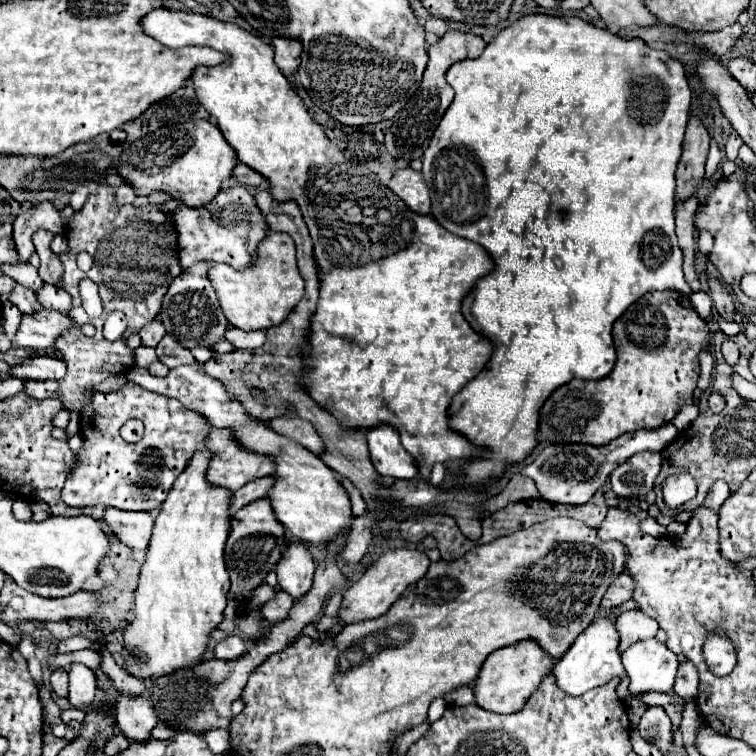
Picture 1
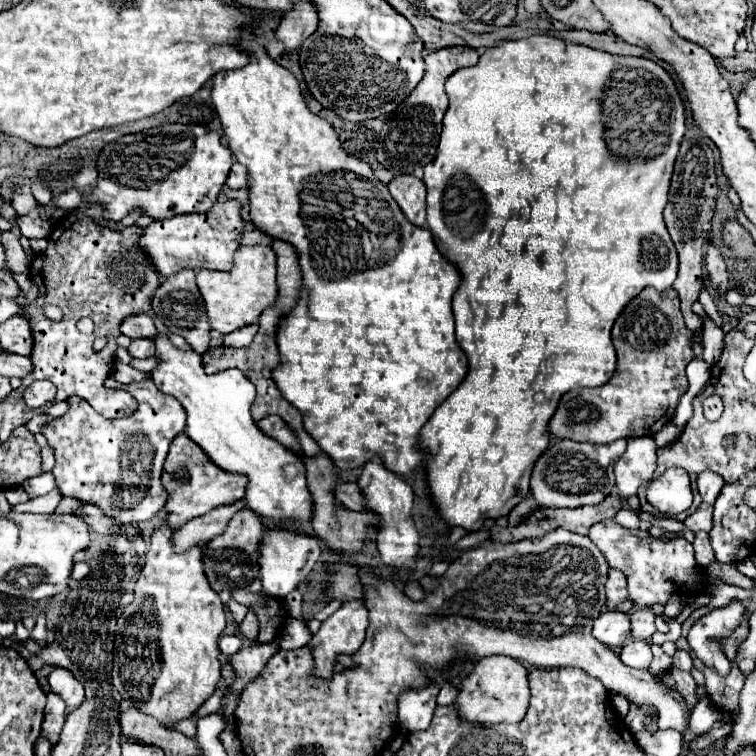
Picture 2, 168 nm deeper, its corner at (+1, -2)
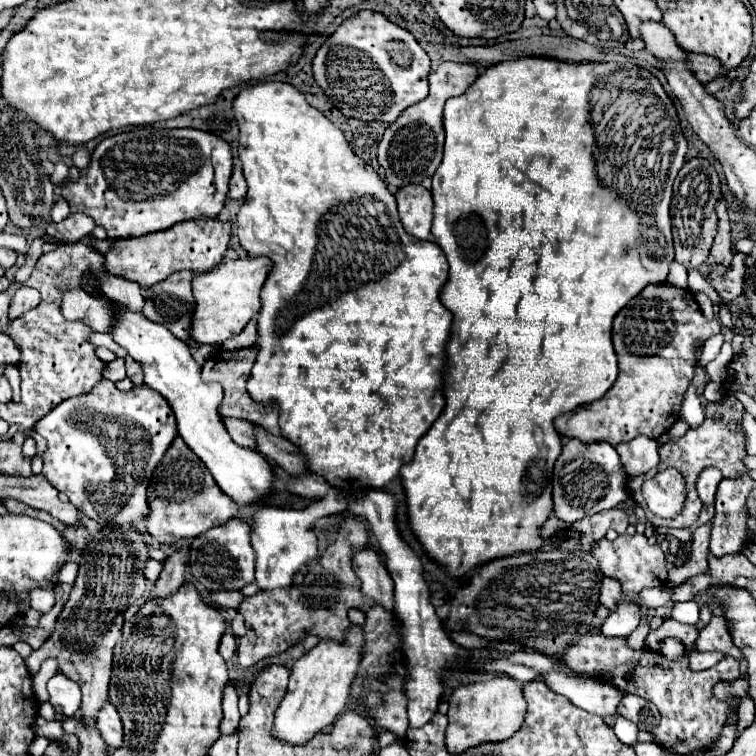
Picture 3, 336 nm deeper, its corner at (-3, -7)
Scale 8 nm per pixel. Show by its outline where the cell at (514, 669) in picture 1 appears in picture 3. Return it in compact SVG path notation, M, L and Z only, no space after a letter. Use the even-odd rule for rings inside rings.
M509 675L461 685L449 697L449 727L445 737L447 749L451 753L461 753L487 741L503 741L521 729L521 725L525 723L525 713L527 701L523 697L523 689Z

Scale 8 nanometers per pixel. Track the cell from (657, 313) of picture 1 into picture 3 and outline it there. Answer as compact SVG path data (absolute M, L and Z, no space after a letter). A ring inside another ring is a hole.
M669 283L645 287L613 321L613 345L621 363L617 381L601 399L557 417L555 429L567 439L575 437L587 445L605 441L613 447L637 435L661 437L679 419L681 401L691 385L697 363L695 343L719 331L721 323L703 317L689 289L679 289Z

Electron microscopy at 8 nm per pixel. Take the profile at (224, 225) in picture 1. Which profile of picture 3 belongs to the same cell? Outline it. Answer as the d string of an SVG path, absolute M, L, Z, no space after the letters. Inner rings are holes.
M197 219L197 221L181 221L165 231L149 233L137 239L117 239L109 253L105 255L105 267L113 275L121 275L129 281L137 281L143 287L155 285L167 279L175 271L195 271L205 273L215 269L229 247L233 231L233 221L219 219Z

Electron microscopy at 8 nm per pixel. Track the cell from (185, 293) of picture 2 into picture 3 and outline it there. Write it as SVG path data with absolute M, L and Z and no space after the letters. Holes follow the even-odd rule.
M179 271L153 287L145 287L143 313L147 319L165 325L175 337L191 345L191 349L197 349L197 343L191 339L191 321L195 313L191 279L191 271Z

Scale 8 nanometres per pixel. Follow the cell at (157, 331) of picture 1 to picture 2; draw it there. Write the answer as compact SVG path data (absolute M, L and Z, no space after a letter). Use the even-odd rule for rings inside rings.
M137 338L137 340L131 342L127 352L133 358L151 358L155 354L155 346L153 346L153 342L149 338Z

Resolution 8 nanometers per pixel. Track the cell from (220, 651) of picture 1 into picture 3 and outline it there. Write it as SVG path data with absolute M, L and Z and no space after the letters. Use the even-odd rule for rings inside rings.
M225 633L221 639L221 657L229 661L237 651L237 637L233 633Z

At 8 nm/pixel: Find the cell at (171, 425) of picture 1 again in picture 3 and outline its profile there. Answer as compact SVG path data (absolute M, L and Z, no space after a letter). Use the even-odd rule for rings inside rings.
M101 381L93 395L65 399L65 403L59 403L59 407L37 421L33 429L47 439L43 475L57 491L67 493L69 501L85 511L87 517L101 525L131 525L149 517L149 479L177 437L177 419L161 393L147 385L119 391L115 383ZM113 419L129 421L131 433L123 427L123 435L115 431L113 437L113 431L109 431Z

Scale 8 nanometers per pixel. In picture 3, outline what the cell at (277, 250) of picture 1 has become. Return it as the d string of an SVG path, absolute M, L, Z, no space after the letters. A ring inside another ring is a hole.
M243 257L243 259L225 259L217 271L207 271L193 277L193 295L195 295L195 315L193 315L193 341L195 343L223 343L229 337L235 337L243 327L255 317L261 309L261 287L267 281L273 261L269 257Z

